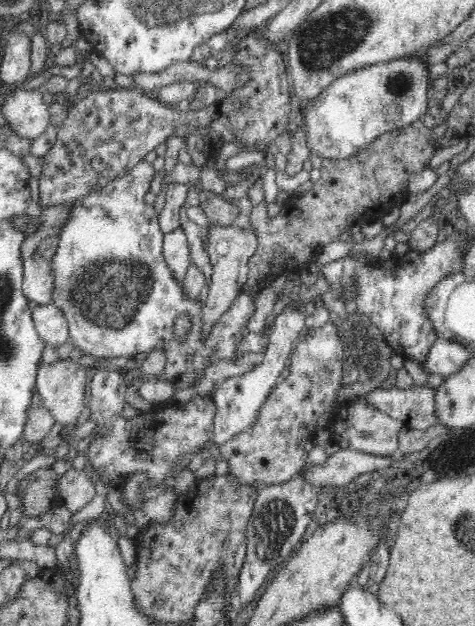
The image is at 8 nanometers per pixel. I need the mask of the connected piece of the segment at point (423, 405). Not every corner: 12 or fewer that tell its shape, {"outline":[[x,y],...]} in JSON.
{"outline":[[436,387],[375,389],[363,396],[412,429],[428,430]]}

